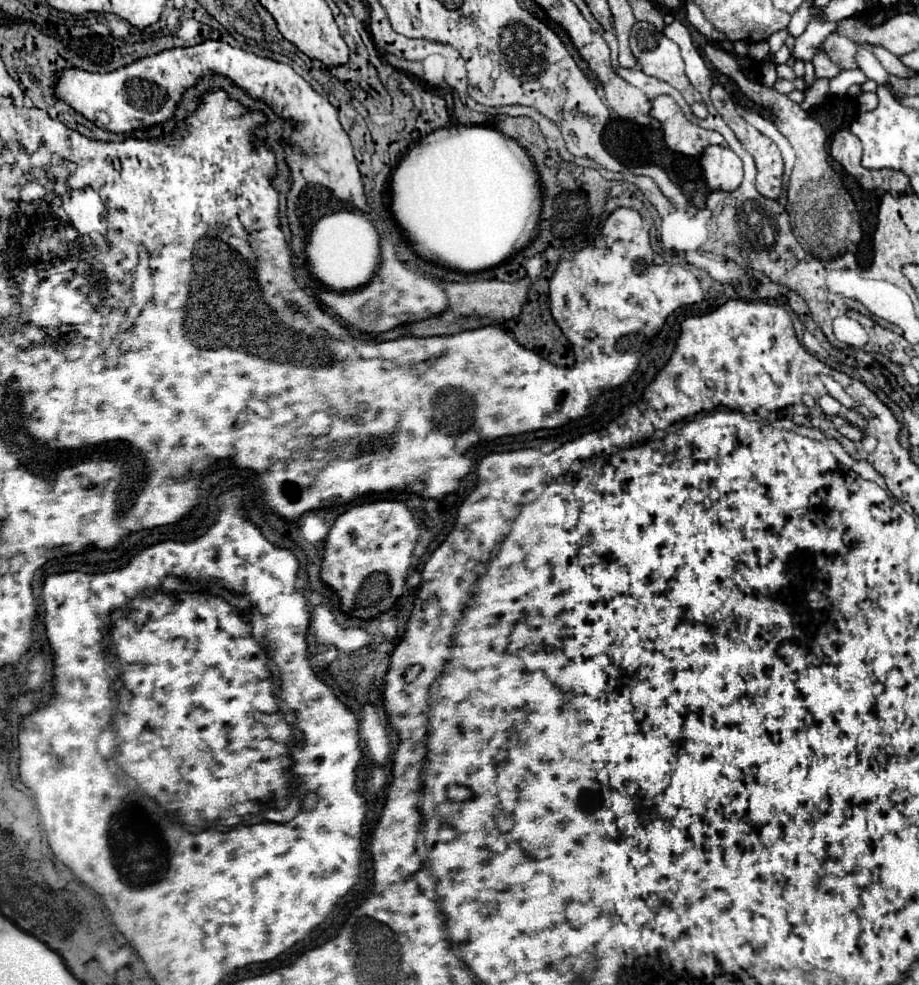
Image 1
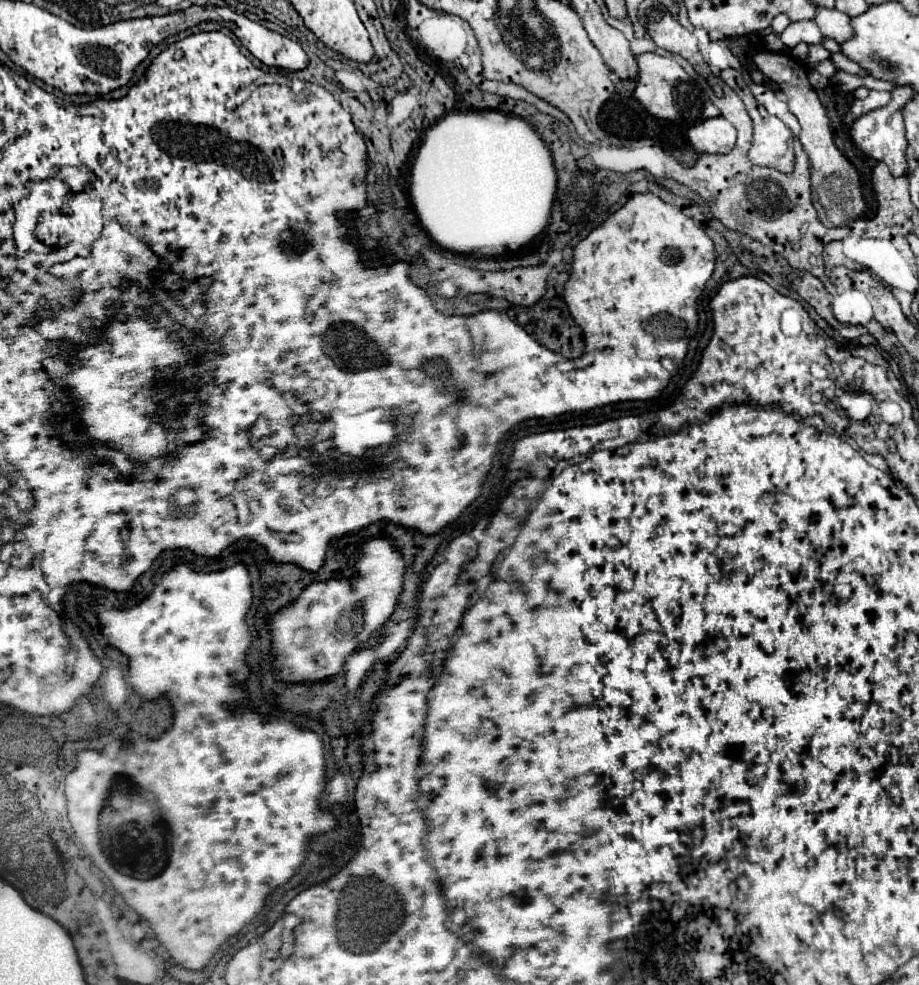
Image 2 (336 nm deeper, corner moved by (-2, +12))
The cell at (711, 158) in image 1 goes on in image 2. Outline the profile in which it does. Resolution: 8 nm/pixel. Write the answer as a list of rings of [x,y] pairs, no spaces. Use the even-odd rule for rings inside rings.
[[[715,116],[711,120],[703,120],[687,132],[689,142],[697,152],[725,154],[735,146],[735,128],[723,116]]]

